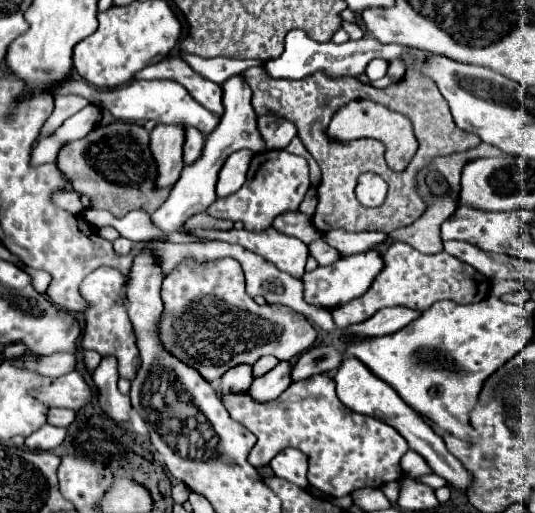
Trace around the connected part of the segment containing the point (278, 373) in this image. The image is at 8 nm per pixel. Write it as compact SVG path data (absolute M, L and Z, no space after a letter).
M279 361L273 371L255 377L253 385L249 389L251 397L255 401L271 401L277 399L289 385L291 385L291 363L289 361Z

